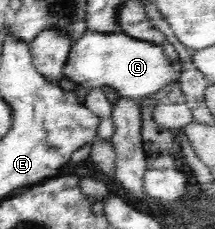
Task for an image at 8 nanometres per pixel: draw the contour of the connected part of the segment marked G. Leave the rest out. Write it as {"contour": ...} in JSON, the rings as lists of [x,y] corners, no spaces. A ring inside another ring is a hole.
{"contour":[[[87,30],[78,42],[71,47],[70,54],[67,57],[66,66],[63,68],[63,74],[76,86],[82,86],[89,90],[107,90],[118,93],[120,96],[127,97],[133,101],[147,98],[155,94],[158,90],[166,87],[173,82],[178,81],[181,69],[173,65],[172,61],[166,57],[160,45],[140,41],[138,39],[125,35],[124,32],[118,32],[114,35],[102,32],[91,32]]]}

